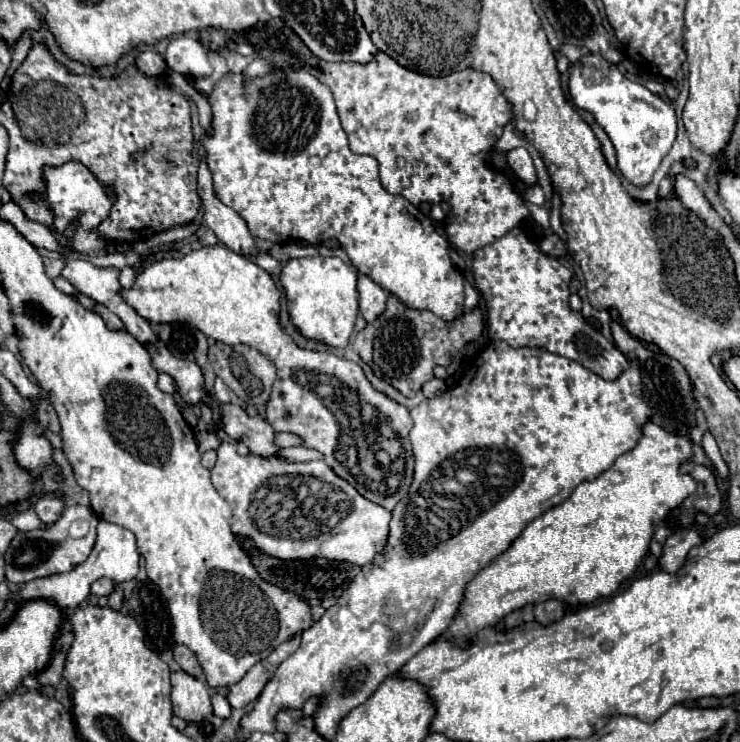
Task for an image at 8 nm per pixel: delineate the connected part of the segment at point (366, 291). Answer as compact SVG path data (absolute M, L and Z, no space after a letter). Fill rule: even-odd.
M363 274L359 276L357 290L359 290L359 312L367 322L373 322L379 314L385 312L389 296L379 284L375 284L369 276Z

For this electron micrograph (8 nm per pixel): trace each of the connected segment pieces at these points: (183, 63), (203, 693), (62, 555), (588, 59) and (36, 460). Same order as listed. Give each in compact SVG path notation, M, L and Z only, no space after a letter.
M179 34L171 38L165 52L165 62L169 70L179 74L193 74L195 78L209 76L213 72L207 58L207 48L189 34Z
M179 670L171 674L171 686L171 702L175 716L183 718L185 722L201 722L213 712L209 690L201 680Z
M73 504L63 512L63 516L55 524L45 526L45 528L37 528L31 532L19 532L13 538L11 548L5 554L7 582L23 584L23 582L29 582L29 580L35 580L41 576L61 574L61 572L73 570L81 562L85 562L85 558L91 554L93 544L95 544L97 522L99 522L99 518L91 510L91 506Z
M589 52L583 54L575 64L571 64L569 70L569 94L573 98L573 104L579 110L591 112L595 122L607 132L607 136L611 138L615 152L617 152L617 168L621 170L621 174L637 188L645 188L653 174L657 172L663 156L671 150L673 142L675 142L675 134L677 134L677 114L671 102L665 102L663 98L659 98L657 94L649 92L645 86L629 80L617 64L609 64L601 54L597 52Z
M29 422L19 434L19 442L15 446L17 464L25 470L37 472L37 468L47 468L53 464L53 446L45 436L35 434L35 424Z

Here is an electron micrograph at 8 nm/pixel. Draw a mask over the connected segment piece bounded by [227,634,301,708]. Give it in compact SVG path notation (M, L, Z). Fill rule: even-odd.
M295 634L293 638L289 638L287 642L277 646L275 652L271 652L267 658L257 662L237 684L231 686L231 692L227 696L229 704L233 708L243 708L251 700L255 700L261 694L261 690L265 688L265 682L269 682L273 678L277 666L297 650L299 640L301 640L301 634Z

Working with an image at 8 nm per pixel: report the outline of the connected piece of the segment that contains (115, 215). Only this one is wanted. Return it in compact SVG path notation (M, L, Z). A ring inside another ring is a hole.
M41 42L33 44L25 62L15 70L9 90L3 94L3 102L11 106L15 122L25 142L9 142L7 166L3 186L11 194L13 202L23 210L27 220L39 222L53 232L53 210L45 202L45 166L61 166L65 162L81 162L95 178L109 188L117 198L111 206L109 216L97 226L97 234L109 242L143 242L159 232L175 226L183 226L195 220L199 212L197 194L197 166L199 160L193 156L193 126L191 106L187 96L167 86L163 76L145 76L131 64L113 78L73 74L61 66ZM139 152L141 158L131 162L129 156Z

